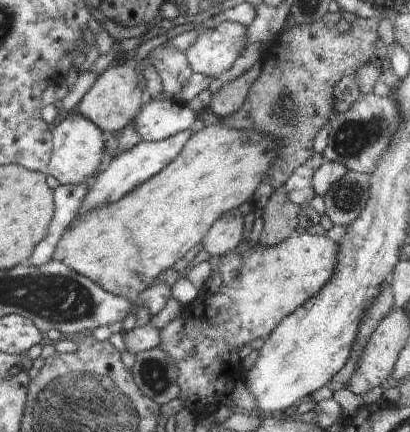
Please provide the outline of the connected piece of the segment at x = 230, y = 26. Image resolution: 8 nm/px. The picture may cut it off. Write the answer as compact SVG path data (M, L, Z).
M224 21L199 33L195 43L184 51L192 71L220 78L246 48L245 31L245 25Z

